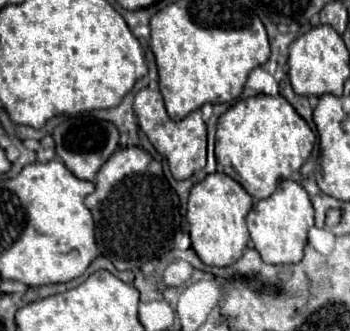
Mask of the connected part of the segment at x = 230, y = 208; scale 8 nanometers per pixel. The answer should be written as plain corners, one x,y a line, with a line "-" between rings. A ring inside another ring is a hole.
212,173
204,181
192,187
185,219
189,225
192,249
196,251
202,263
216,265
216,267
228,267
240,259
242,251
250,243
246,215
252,209
252,205
254,201
244,191
244,187
224,173

